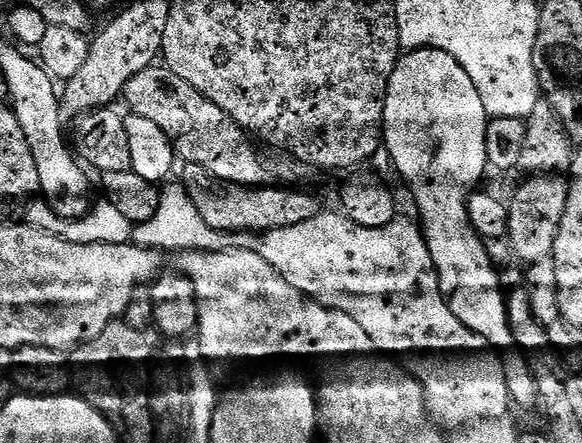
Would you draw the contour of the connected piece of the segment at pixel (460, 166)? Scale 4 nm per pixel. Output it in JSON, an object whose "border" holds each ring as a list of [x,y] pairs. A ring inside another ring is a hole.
{"border":[[[418,48],[400,55],[393,74],[389,78],[385,110],[383,111],[383,143],[385,152],[391,155],[401,179],[407,183],[415,208],[419,211],[423,241],[427,244],[433,258],[435,273],[439,279],[439,292],[460,322],[473,330],[492,349],[509,348],[511,352],[502,353],[505,386],[511,395],[511,403],[516,409],[536,407],[539,391],[531,370],[531,360],[515,348],[515,339],[507,321],[507,302],[505,292],[499,289],[499,276],[491,265],[488,245],[477,235],[467,213],[469,197],[476,191],[479,179],[489,172],[486,158],[486,130],[489,117],[482,105],[481,96],[456,58],[442,49]]]}

